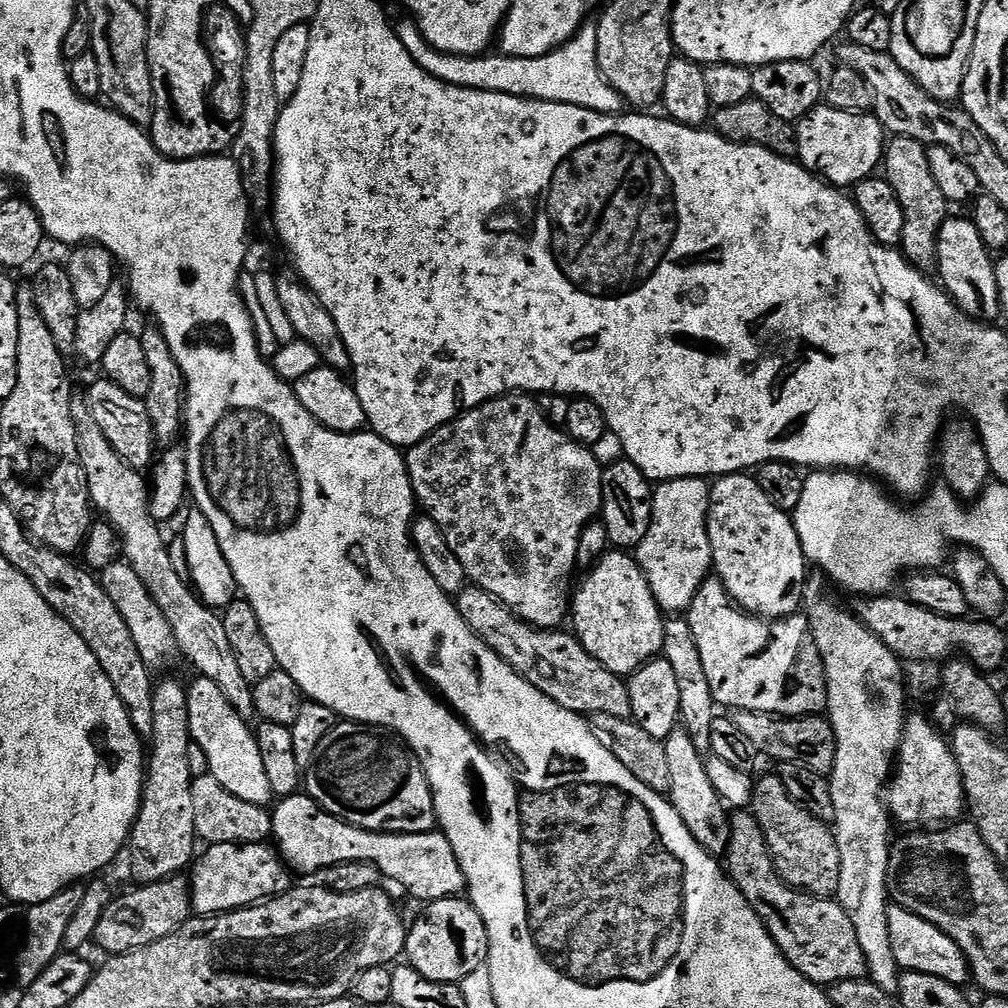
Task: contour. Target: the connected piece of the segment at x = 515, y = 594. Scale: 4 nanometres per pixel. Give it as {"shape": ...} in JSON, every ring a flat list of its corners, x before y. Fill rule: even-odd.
{"shape":[[509,394,500,396,497,400,487,400,477,408,469,408,451,424,443,424,425,440,407,449,406,459,410,482,419,507,431,516,434,522,438,522,450,550,458,554,458,562,462,562,465,577,475,587,494,594,494,598,501,600,510,611,518,614,518,618,522,618,528,624,533,624,536,628,559,629,563,625,560,623,563,620,565,623,570,616,570,597,574,592,572,571,578,568,580,539,584,536,584,529,601,515,604,507,604,468,594,458,591,447,573,440,563,427,550,423,544,417,539,403,531,395]]}

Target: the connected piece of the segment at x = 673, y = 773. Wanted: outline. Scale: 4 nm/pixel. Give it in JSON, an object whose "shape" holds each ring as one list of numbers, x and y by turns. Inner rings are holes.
{"shape":[[683,727,675,728,664,741,666,758,670,765,670,790,667,795,678,814,688,824,694,838,713,857,720,858,727,853,730,842,730,812,724,799,714,790,714,782,710,782,710,774,706,774,705,753,694,746,694,738]]}

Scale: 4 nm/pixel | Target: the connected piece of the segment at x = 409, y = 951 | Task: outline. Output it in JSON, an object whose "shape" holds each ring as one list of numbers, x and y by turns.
{"shape":[[453,898,451,900,433,900,428,908,416,921,411,921,404,947,406,962,422,978,430,978,430,982,446,982,447,984,459,984,474,970,486,964,488,958,488,931,482,922,482,914,472,905,467,898]]}

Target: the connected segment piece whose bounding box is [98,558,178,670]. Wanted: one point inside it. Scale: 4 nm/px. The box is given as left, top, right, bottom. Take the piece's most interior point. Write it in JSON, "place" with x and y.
{"place":[152,633]}

